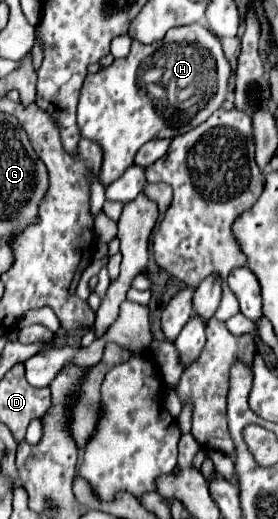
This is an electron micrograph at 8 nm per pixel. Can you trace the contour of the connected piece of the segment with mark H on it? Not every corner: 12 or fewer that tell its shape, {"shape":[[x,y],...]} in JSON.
{"shape":[[200,24],[88,74],[84,138],[100,184],[148,140],[200,126],[230,90]]}

